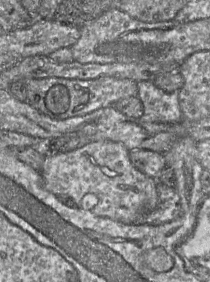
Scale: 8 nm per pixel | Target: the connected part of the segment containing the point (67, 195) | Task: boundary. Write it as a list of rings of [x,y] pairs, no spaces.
[[[94,141],[73,151],[45,155],[40,174],[45,189],[61,201],[66,200],[79,209],[124,224],[136,224],[142,216],[153,211],[158,204],[157,180],[146,176],[132,165],[129,151],[121,143]]]

